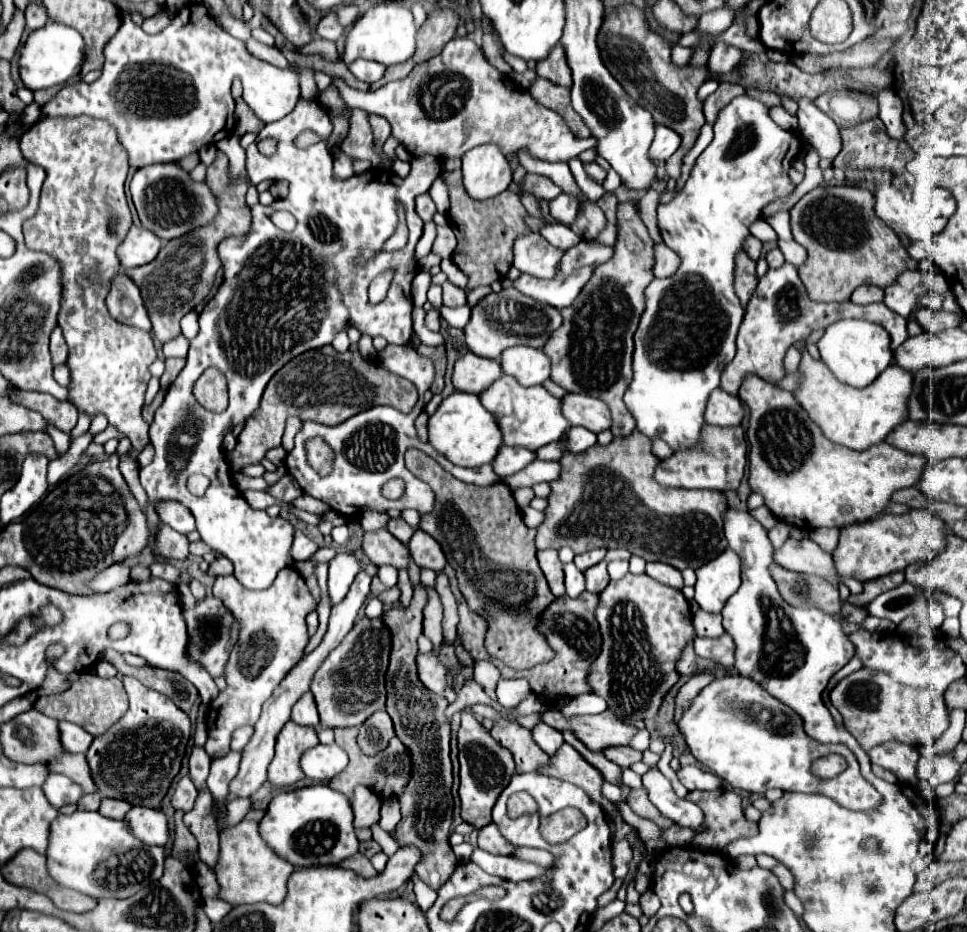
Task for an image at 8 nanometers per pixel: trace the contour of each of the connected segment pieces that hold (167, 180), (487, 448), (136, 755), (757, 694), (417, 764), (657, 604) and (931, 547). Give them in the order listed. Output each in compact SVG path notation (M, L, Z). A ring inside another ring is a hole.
M172 162L152 164L152 166L136 170L130 182L130 194L132 194L142 226L154 232L164 242L172 238L180 238L192 232L192 228L206 226L218 214L218 198L214 196L210 186L206 182L192 180L184 168Z
M454 392L442 400L434 416L428 420L428 442L440 450L452 464L478 468L482 464L492 464L500 446L502 446L502 430L496 418L482 406L476 394Z
M124 676L122 680L130 698L130 708L112 728L94 738L86 760L92 780L104 798L126 800L132 806L160 808L174 776L180 772L180 762L190 740L190 720L172 700L142 686L136 678Z
M726 674L722 678L716 678L710 682L702 692L694 698L690 708L684 712L684 716L678 722L680 732L684 734L684 742L690 750L690 754L712 774L716 774L720 780L724 780L732 788L746 790L750 794L766 794L772 788L780 788L784 792L804 792L804 794L826 794L828 798L836 800L840 806L848 810L870 810L880 804L880 794L864 780L860 774L860 766L854 758L854 754L844 746L844 744L820 744L812 740L804 732L802 718L784 702L768 694L758 682L748 680L740 674ZM828 754L840 754L846 758L848 768L838 774L836 778L822 780L812 774L812 762L818 760L820 756Z
M422 584L414 588L414 600L408 608L386 610L384 624L392 630L392 658L388 666L388 700L386 712L394 722L394 732L398 740L406 746L410 754L410 780L404 792L398 796L402 808L402 820L396 826L396 842L400 846L416 846L422 852L422 860L416 864L418 878L432 890L452 876L456 868L456 856L448 842L452 834L452 764L450 764L450 722L444 714L448 702L444 696L432 694L418 678L416 656L418 656L418 636L422 634L422 610L428 604L428 592Z
M626 574L622 580L610 582L606 590L600 594L600 602L596 608L596 622L600 626L602 650L592 662L588 672L588 684L594 694L606 700L608 708L618 720L636 722L654 718L660 710L660 704L668 690L678 682L680 674L676 670L676 662L682 658L682 652L688 642L696 638L692 626L692 610L698 610L698 604L688 602L680 590L674 590L666 584L652 580L648 574Z
M912 510L912 514L884 514L862 524L852 524L840 530L838 550L832 552L836 568L844 578L856 578L866 582L896 570L904 570L912 562L926 562L944 548L944 522L934 516L932 510Z

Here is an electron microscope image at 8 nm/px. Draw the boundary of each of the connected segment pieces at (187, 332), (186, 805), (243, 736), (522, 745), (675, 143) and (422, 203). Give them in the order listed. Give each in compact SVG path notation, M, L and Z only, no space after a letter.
M188 312L184 318L182 318L182 334L192 340L196 334L198 334L198 314L196 312Z
M184 776L184 778L178 782L178 786L176 786L176 792L174 792L174 796L172 796L172 806L174 806L176 810L188 812L188 810L192 810L196 796L198 796L196 786L192 784L192 780L190 780L188 776Z
M244 726L244 728L236 730L236 734L232 736L232 750L236 750L236 752L242 752L242 748L248 744L248 740L250 740L252 732L254 732L254 730L252 730L250 726Z
M494 720L490 736L514 754L516 772L536 772L536 768L544 764L542 748L532 742L530 732L520 730L518 724L510 720Z
M656 126L656 134L650 146L650 158L654 162L666 162L680 146L680 136L674 130L668 130L668 126Z
M422 194L422 196L416 198L416 214L422 218L422 222L432 220L432 216L434 216L432 208L436 208L436 206L434 206L434 202L432 202L432 198L428 194Z

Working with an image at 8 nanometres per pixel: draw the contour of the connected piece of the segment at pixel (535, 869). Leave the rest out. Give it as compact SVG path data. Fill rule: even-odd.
M480 848L474 850L472 860L482 866L488 874L500 876L506 880L536 880L540 876L546 876L550 868L538 866L534 862L526 862L514 856L492 856Z

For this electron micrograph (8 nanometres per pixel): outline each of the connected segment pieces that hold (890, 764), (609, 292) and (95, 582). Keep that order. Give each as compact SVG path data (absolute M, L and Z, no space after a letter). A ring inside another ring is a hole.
M890 740L890 742L884 742L884 744L878 744L874 746L870 752L868 752L870 760L890 772L894 772L898 776L898 782L902 784L908 784L908 786L916 786L920 780L918 780L918 748L910 746L910 744L904 744L904 742L896 742L896 740Z
M638 202L618 204L618 242L614 258L600 264L576 302L562 310L562 326L542 348L552 358L552 380L576 394L602 398L612 410L612 434L630 436L636 420L624 404L624 392L632 380L632 336L646 308L644 290L654 280L654 242L640 218Z
M114 564L106 570L102 570L100 574L96 574L92 580L90 580L90 586L96 590L96 592L108 592L116 586L122 586L124 582L130 580L130 568L128 566L120 566L120 564Z

